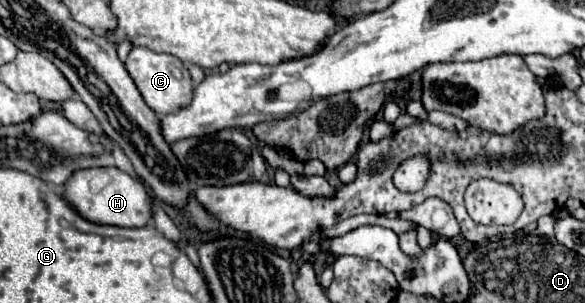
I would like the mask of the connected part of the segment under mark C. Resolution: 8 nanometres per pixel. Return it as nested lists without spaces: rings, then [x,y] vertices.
[[[134,47],[124,65],[130,77],[134,79],[136,87],[140,89],[146,105],[152,111],[156,111],[158,117],[166,117],[166,113],[176,113],[178,109],[182,109],[182,105],[190,105],[190,93],[194,93],[194,83],[190,71],[178,57],[166,53],[154,53],[146,47]]]

